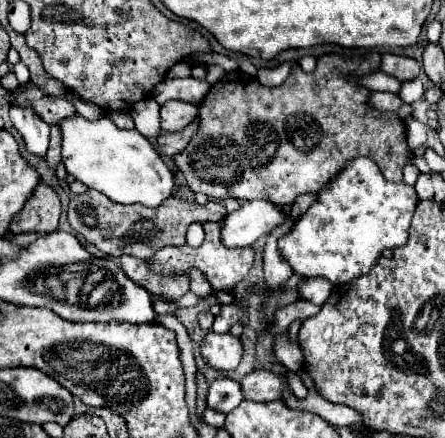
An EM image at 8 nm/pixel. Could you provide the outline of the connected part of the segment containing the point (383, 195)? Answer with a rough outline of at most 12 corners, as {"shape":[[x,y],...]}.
{"shape":[[355,157],[281,237],[335,285],[405,245],[419,197]]}

